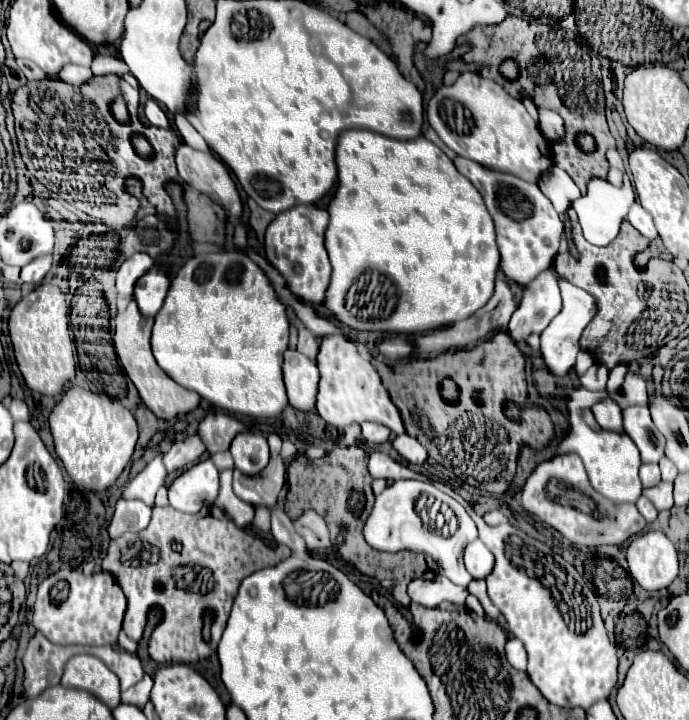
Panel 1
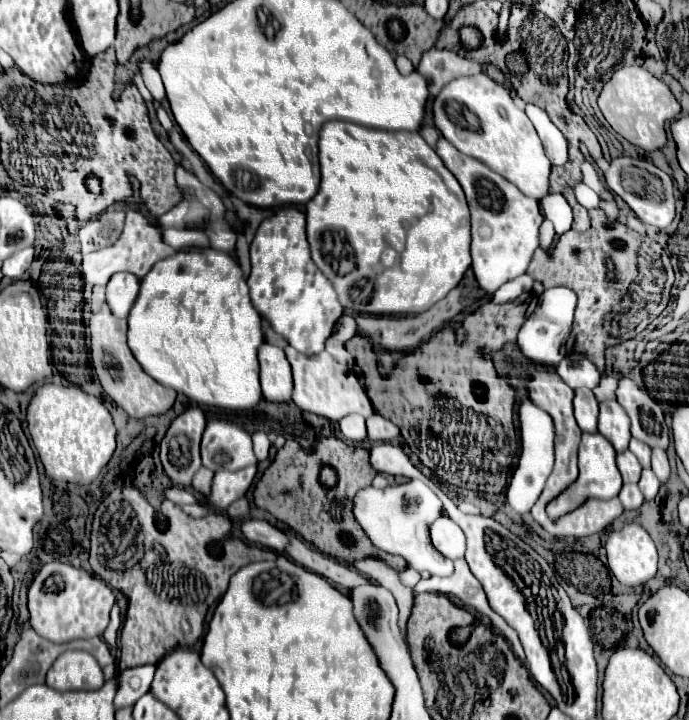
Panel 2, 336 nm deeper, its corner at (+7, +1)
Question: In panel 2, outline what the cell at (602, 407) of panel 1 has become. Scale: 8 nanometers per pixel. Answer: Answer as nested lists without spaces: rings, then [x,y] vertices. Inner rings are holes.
[[[575,389],[575,399],[573,399],[573,413],[577,419],[577,425],[581,431],[587,433],[597,433],[597,399],[593,391],[589,389]]]

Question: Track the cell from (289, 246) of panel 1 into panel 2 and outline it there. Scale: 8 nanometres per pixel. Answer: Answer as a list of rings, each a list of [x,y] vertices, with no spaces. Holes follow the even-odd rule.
[[[283,207],[275,215],[267,217],[259,225],[249,251],[249,295],[261,319],[269,321],[273,331],[279,333],[299,353],[321,353],[327,337],[333,333],[337,319],[343,315],[343,307],[337,301],[331,281],[311,259],[305,235],[305,213],[297,207]]]

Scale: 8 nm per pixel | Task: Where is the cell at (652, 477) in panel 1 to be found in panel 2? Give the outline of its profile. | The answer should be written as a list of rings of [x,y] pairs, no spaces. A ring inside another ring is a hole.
[[[623,451],[617,455],[617,469],[623,477],[623,483],[637,483],[641,477],[641,465],[631,451]]]

